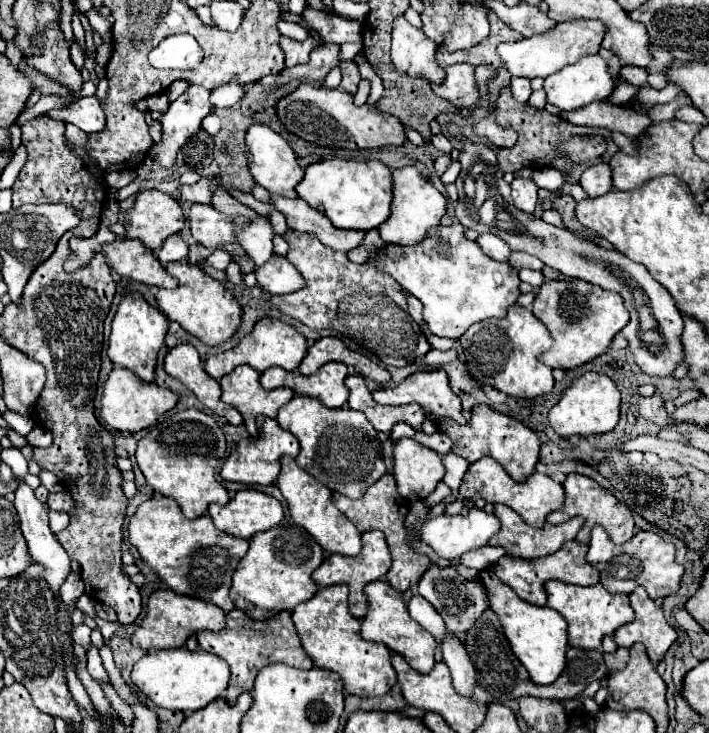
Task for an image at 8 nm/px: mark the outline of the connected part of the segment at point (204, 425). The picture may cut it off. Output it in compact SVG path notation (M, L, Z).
M182 410L164 414L148 434L138 442L136 462L152 490L178 502L186 518L200 518L212 502L224 506L230 496L216 480L216 466L226 454L226 440L216 420L200 410Z

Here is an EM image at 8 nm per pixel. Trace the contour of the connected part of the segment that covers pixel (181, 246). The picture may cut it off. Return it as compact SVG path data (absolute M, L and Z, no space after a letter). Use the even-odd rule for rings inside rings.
M172 234L164 240L162 248L158 250L158 260L162 266L168 262L182 262L188 256L188 244L180 238L180 234Z

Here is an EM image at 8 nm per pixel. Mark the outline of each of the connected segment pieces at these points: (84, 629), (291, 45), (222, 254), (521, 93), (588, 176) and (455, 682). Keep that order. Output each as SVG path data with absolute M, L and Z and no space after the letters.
M85 624L73 625L72 628L72 638L74 638L74 642L80 644L86 654L88 654L88 650L90 650L90 646L92 646L91 632L92 630Z
M282 36L280 38L280 48L284 52L286 66L304 64L304 62L308 62L308 56L312 52L312 38L306 38L304 42L298 42L298 40L292 40L292 38Z
M216 250L205 259L204 263L209 263L211 266L219 270L226 270L230 261L231 257L226 251Z
M512 78L510 88L512 88L512 96L514 96L518 102L528 102L528 98L530 98L530 94L532 94L530 80L528 80L528 78Z
M596 164L590 166L582 172L580 176L580 186L586 190L588 196L602 196L610 192L612 188L612 176L610 176L610 166L608 164Z
M448 632L448 638L440 642L442 644L442 654L444 654L444 662L452 672L452 686L456 688L456 692L464 698L472 698L474 696L474 666L464 650L464 644Z

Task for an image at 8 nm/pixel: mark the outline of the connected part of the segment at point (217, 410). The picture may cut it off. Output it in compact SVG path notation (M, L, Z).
M178 344L166 354L166 372L186 384L196 398L210 408L216 416L224 416L232 426L242 424L242 416L236 408L220 400L220 384L206 374L204 364L192 344Z

